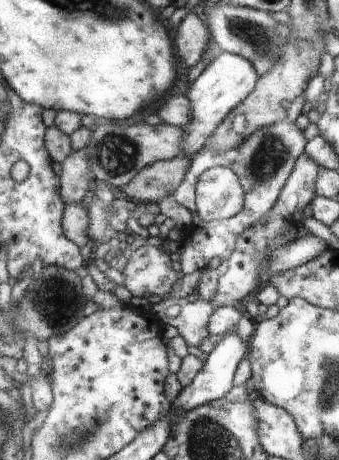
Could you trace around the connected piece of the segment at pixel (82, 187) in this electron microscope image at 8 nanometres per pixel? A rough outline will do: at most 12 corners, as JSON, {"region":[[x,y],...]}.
{"region":[[85,149],[61,164],[66,204],[80,204],[94,176]]}

